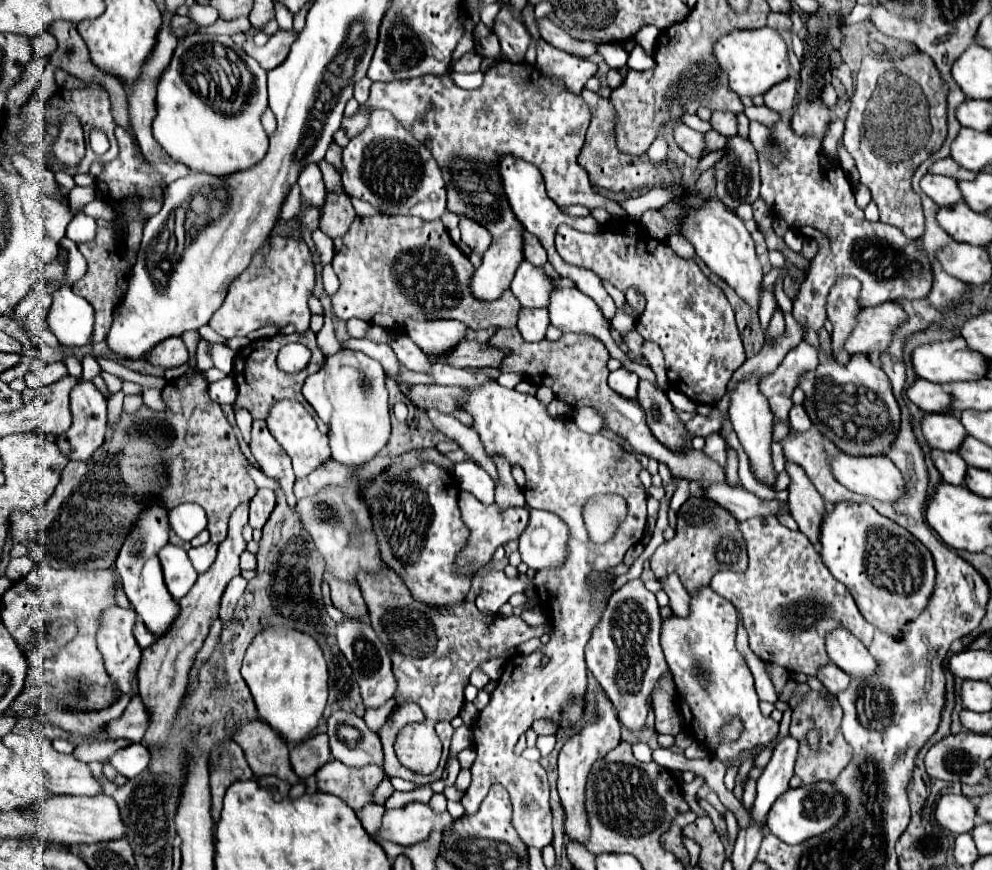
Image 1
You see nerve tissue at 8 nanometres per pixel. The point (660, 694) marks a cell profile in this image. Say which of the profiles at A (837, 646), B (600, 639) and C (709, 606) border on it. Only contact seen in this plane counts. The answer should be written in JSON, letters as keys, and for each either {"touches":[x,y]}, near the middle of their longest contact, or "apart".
{"A":"apart","B":{"touches":[656,683]},"C":{"touches":[676,699]}}

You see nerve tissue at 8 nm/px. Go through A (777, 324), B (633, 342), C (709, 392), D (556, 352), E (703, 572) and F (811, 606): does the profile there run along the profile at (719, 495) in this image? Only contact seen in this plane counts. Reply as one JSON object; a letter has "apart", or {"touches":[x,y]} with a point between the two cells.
{"A":"apart","B":"apart","C":"apart","D":{"touches":[715,483]},"E":{"touches":[721,507]},"F":{"touches":[759,516]}}

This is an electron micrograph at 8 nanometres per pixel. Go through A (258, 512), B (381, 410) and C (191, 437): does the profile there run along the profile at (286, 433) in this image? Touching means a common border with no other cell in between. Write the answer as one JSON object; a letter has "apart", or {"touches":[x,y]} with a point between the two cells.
{"A":"apart","B":{"touches":[329,446]},"C":"apart"}

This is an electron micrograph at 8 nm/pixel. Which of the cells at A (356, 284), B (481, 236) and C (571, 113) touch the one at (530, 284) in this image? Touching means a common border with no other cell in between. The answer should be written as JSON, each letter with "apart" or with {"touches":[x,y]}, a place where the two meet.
{"A":{"touches":[515,297]},"B":"apart","C":{"touches":[514,274]}}

